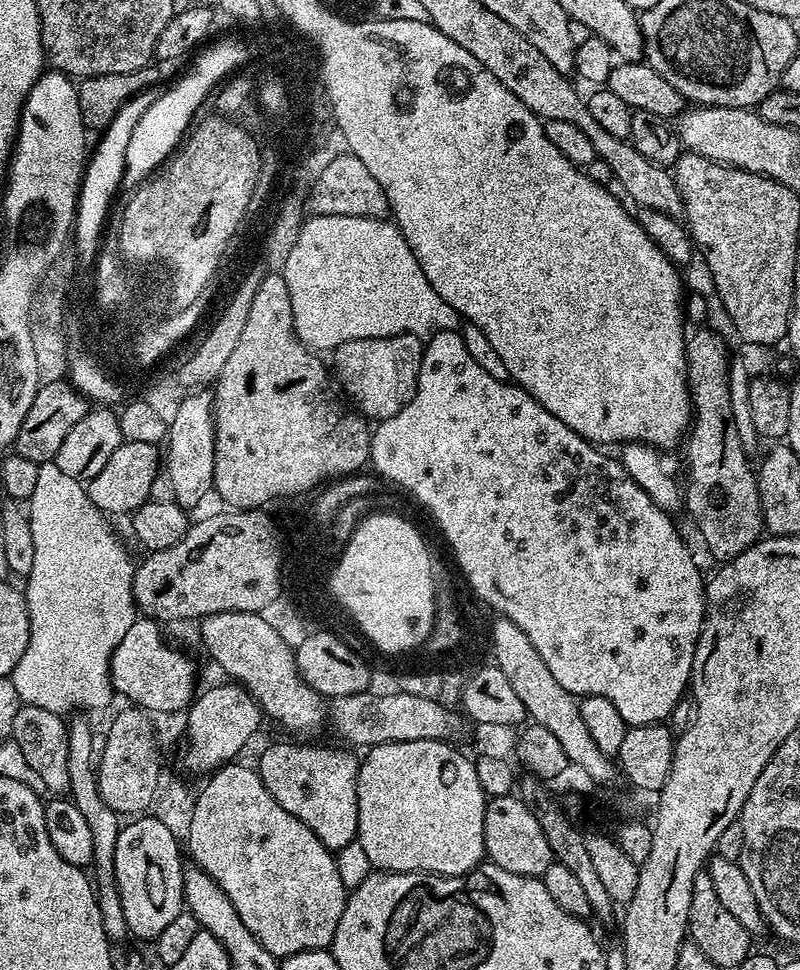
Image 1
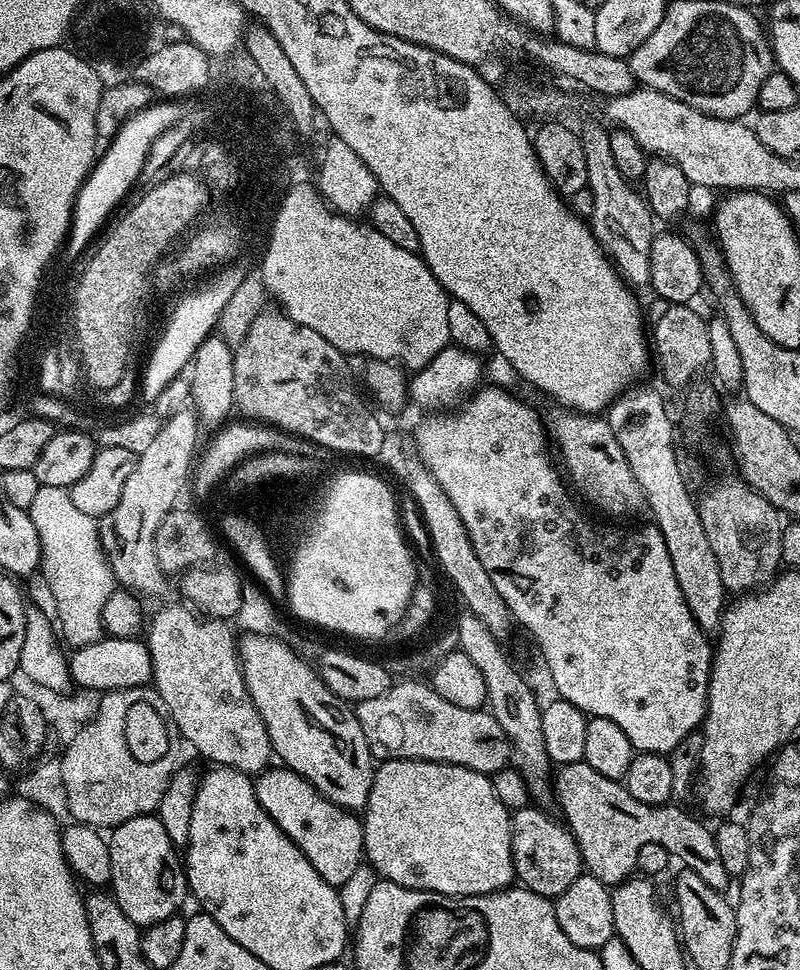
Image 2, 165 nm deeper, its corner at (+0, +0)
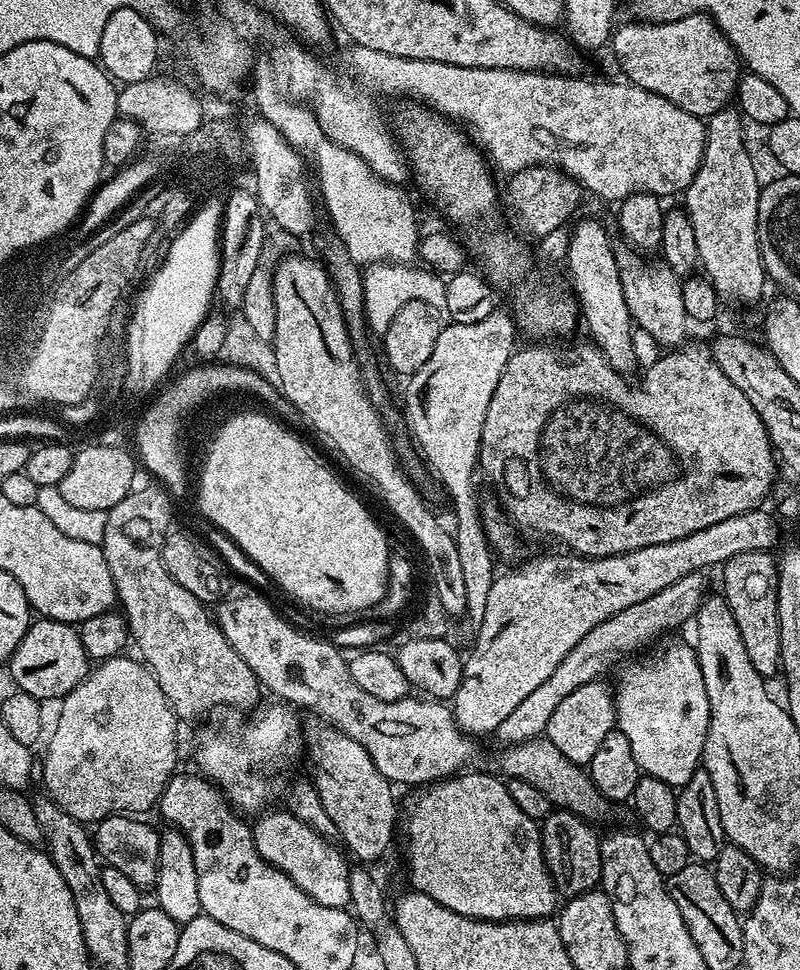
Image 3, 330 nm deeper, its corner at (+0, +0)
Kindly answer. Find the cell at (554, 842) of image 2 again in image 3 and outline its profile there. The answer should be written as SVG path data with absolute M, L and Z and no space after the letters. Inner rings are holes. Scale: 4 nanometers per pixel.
M553 810L540 824L544 861L561 897L571 898L583 892L591 892L601 883L601 837L592 828L595 827L583 816L575 816L572 812L563 810Z

